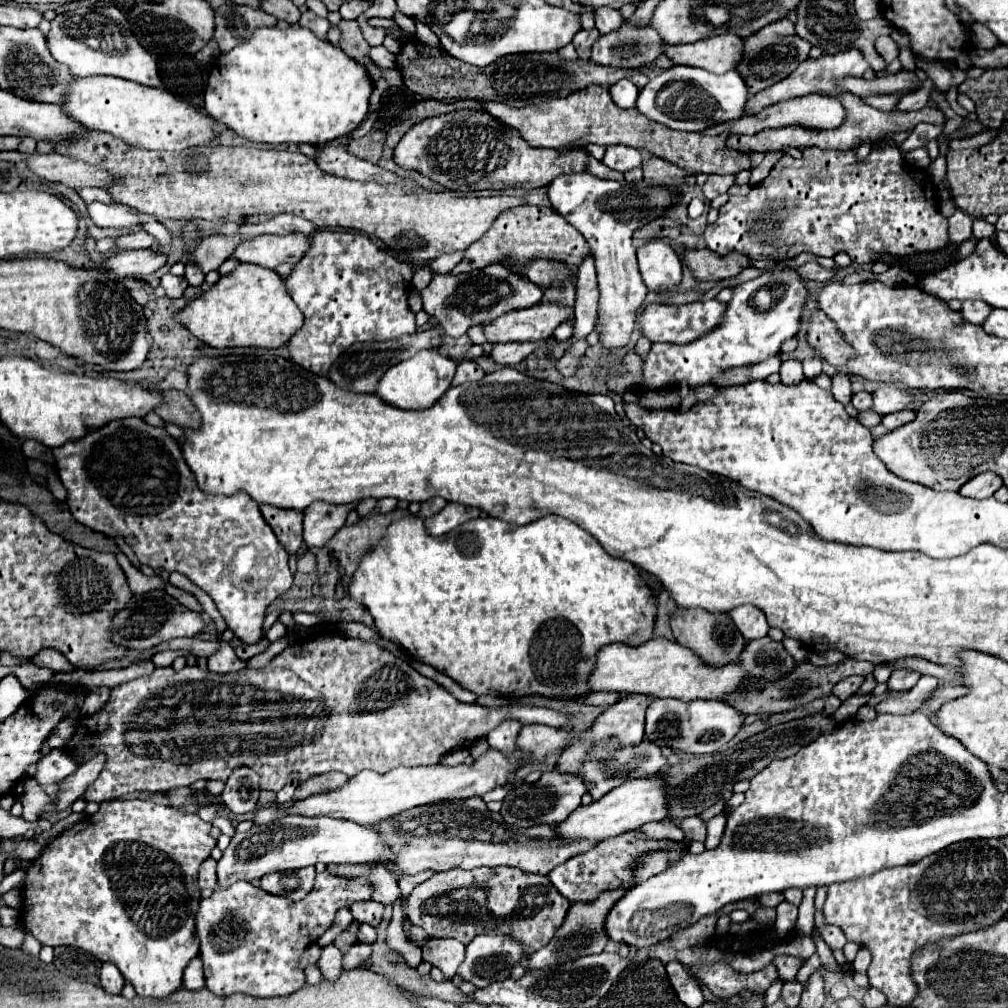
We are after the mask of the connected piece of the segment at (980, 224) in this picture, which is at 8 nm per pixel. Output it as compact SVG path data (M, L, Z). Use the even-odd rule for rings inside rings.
M973 219L973 235L977 239L989 239L993 235L993 227L985 219Z

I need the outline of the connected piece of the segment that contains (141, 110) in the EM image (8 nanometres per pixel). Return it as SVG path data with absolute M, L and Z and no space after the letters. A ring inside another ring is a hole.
M79 77L71 83L71 91L63 103L69 117L91 131L111 133L133 147L153 151L183 151L195 145L219 145L217 125L213 117L201 113L193 105L177 99L167 89L143 87L139 83L117 77Z

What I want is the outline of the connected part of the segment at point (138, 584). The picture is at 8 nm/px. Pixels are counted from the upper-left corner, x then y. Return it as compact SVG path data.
M123 553L117 555L117 561L119 561L119 565L121 565L121 569L123 569L125 577L127 577L127 583L129 583L129 589L131 589L133 595L149 593L149 591L155 591L155 589L165 589L167 579L163 579L163 577L159 577L159 575L155 575L155 577L143 575L141 571L137 571L137 569L129 563L129 559L127 559Z

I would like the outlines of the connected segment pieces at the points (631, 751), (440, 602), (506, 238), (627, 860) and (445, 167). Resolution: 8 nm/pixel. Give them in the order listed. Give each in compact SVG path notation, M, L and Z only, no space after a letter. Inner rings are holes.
M611 739L611 741L605 741L603 745L595 745L595 749L591 749L591 753L587 753L587 761L583 761L583 771L579 773L579 777L583 777L583 781L587 781L591 797L599 799L627 779L649 777L649 775L663 771L665 767L667 767L667 757L659 749L659 745L643 739L639 745L623 747L623 745L619 745L619 741Z
M409 515L405 519L399 519L387 527L387 535L379 541L379 545L363 557L359 563L359 569L355 571L349 593L355 601L363 603L373 619L379 635L397 647L405 649L415 661L435 667L437 671L449 675L455 683L459 683L463 689L469 689L477 695L487 693L499 693L503 697L525 697L525 695L541 695L541 697L553 697L559 701L571 701L571 699L583 699L591 693L591 687L587 685L593 669L595 669L595 653L603 645L611 643L625 643L631 647L641 645L643 641L649 641L653 637L655 629L655 617L657 617L657 599L651 593L649 585L641 579L635 565L629 561L619 561L611 557L591 533L583 531L579 525L559 517L559 515L545 515L533 523L527 523L523 527L485 517L477 519L477 529L471 533L447 533L441 537L431 537L423 525L423 521L415 515Z
M527 205L527 207L511 209L509 213L503 213L479 241L469 245L465 251L463 263L453 269L453 275L483 269L485 265L497 263L501 259L519 261L519 263L527 263L531 259L557 259L557 261L577 267L583 261L583 257L589 253L591 251L583 235L575 227L571 227L557 211L549 207ZM507 251L513 251L513 255L505 257Z
M635 829L635 831L623 833L623 835L617 835L611 839L603 839L601 843L595 845L595 849L589 849L581 855L567 859L563 865L557 865L549 873L549 879L555 885L555 889L569 903L591 903L591 901L595 901L595 897L599 897L601 891L611 891L611 889L621 889L621 887L631 885L635 861L641 855L653 853L653 851L667 851L669 853L669 865L677 863L687 853L687 849L681 849L671 839L649 839L641 833L641 829Z
M463 109L447 115L427 117L413 125L395 147L395 163L403 169L415 169L429 177L431 181L443 185L449 191L481 191L481 189L535 189L547 187L555 177L565 173L591 173L601 179L615 179L625 183L623 173L607 169L593 155L587 155L583 149L555 151L555 149L537 149L527 145L515 129L505 131L503 147L495 147L495 117L485 109Z

